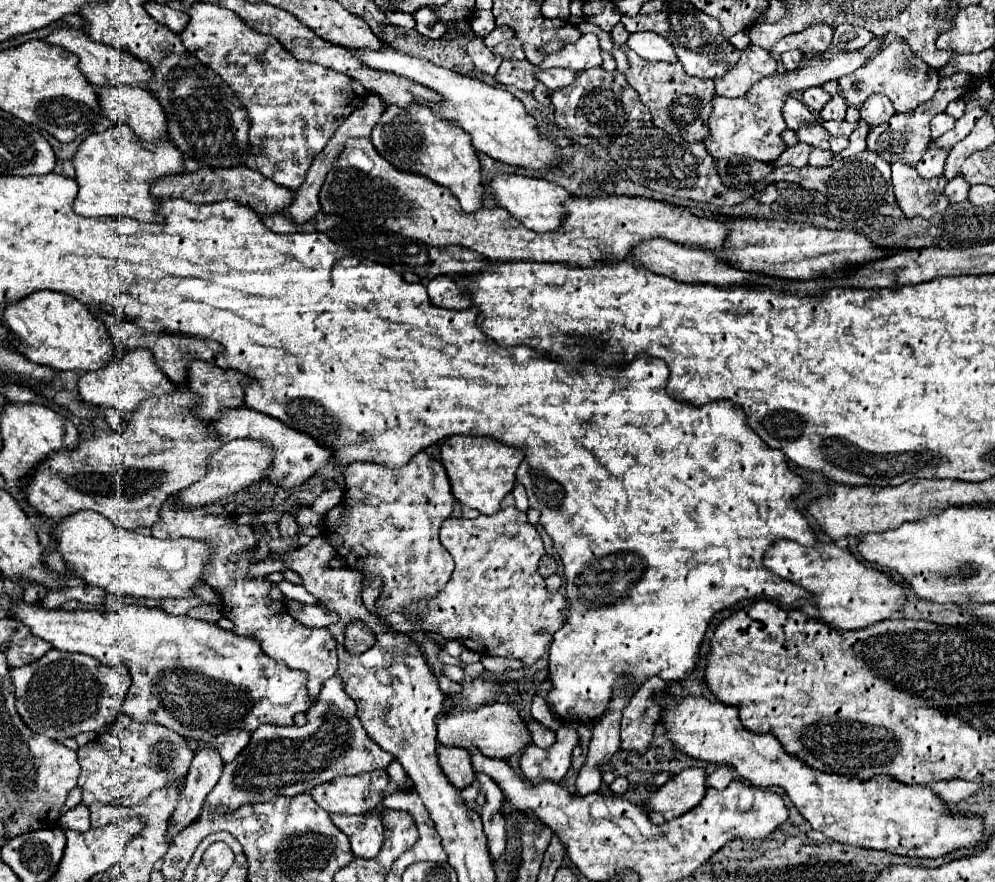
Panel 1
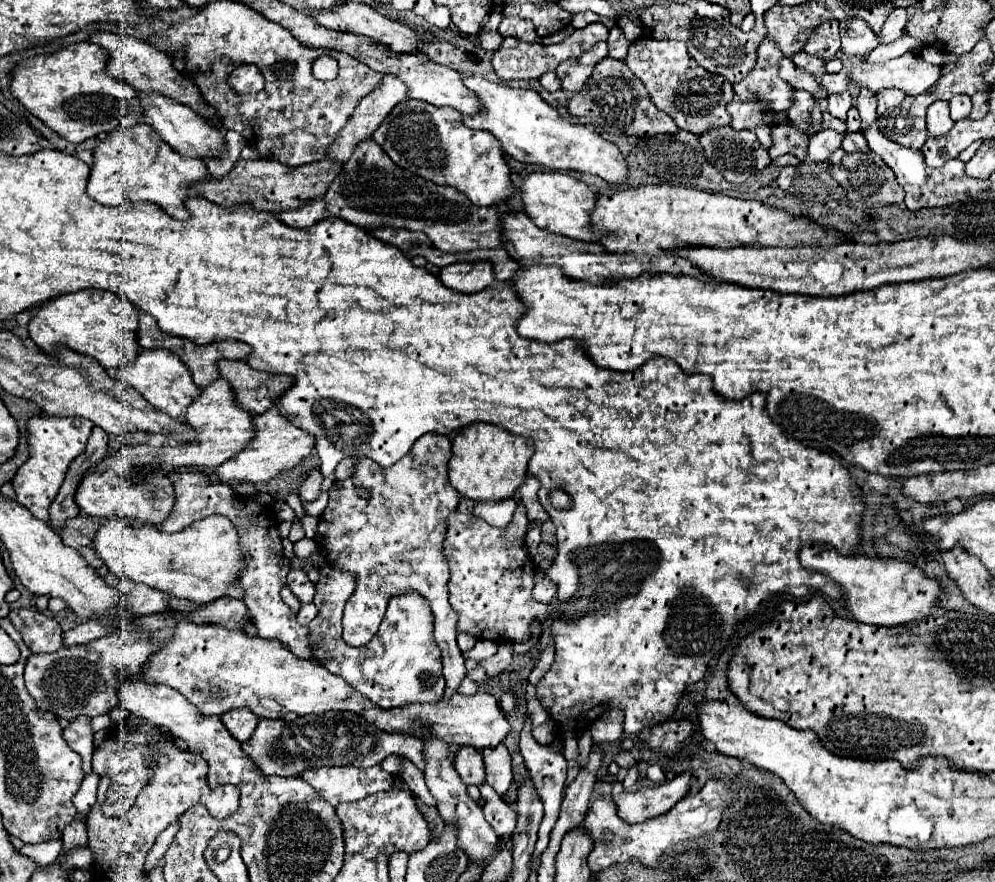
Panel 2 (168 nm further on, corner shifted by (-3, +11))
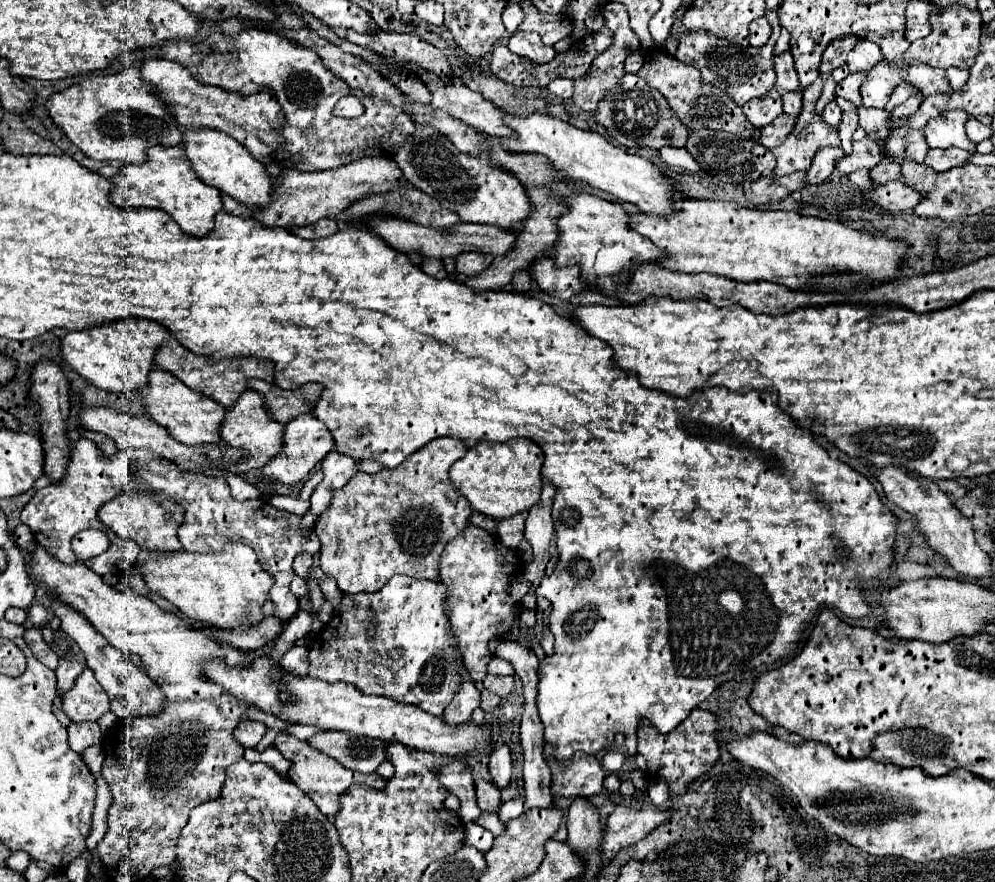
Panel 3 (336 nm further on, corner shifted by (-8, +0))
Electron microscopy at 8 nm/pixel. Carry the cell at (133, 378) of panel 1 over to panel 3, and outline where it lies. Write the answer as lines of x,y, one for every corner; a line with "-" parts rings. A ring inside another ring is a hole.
153,368
147,376
147,386
141,390
141,402
145,412
161,426
169,430
173,438
187,446
203,444
203,442
217,442
219,440
219,424
223,422
225,408
215,400
191,390
171,372

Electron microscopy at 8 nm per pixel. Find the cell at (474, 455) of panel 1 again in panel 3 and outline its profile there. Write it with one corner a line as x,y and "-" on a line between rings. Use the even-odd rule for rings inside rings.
513,438
509,442
479,442
467,450
467,454
457,460
451,470
449,478
451,484
469,500
469,504
495,520
509,518
513,514
529,510
541,496
541,464
543,464
543,450
527,440
527,438

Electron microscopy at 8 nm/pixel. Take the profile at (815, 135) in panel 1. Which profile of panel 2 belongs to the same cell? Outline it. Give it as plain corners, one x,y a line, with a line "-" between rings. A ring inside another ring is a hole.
796,91
794,93
792,105
784,113
794,123
796,129
808,131
808,127
810,127
810,105
812,103
814,103
814,97
810,93
806,93
806,91

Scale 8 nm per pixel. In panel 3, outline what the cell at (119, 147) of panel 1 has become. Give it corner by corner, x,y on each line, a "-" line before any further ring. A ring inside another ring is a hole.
151,146
147,150
147,162
127,164
113,178
113,190
109,200
123,208
159,208
171,214
171,218
183,228
183,232
201,238
213,228
213,218
221,212
221,192
205,184
191,170
181,146

